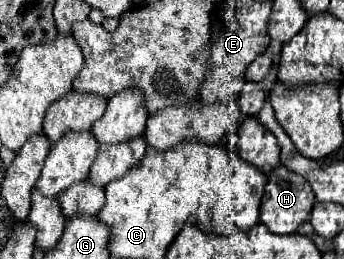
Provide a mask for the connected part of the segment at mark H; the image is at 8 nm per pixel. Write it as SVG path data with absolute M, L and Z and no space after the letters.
M280 165L278 169L272 169L272 173L268 173L268 183L264 187L264 197L262 197L262 207L260 207L260 221L272 233L280 233L280 235L294 233L298 225L310 217L314 203L316 203L316 197L308 181L304 181L304 177L300 177L298 173L292 173L288 167Z

